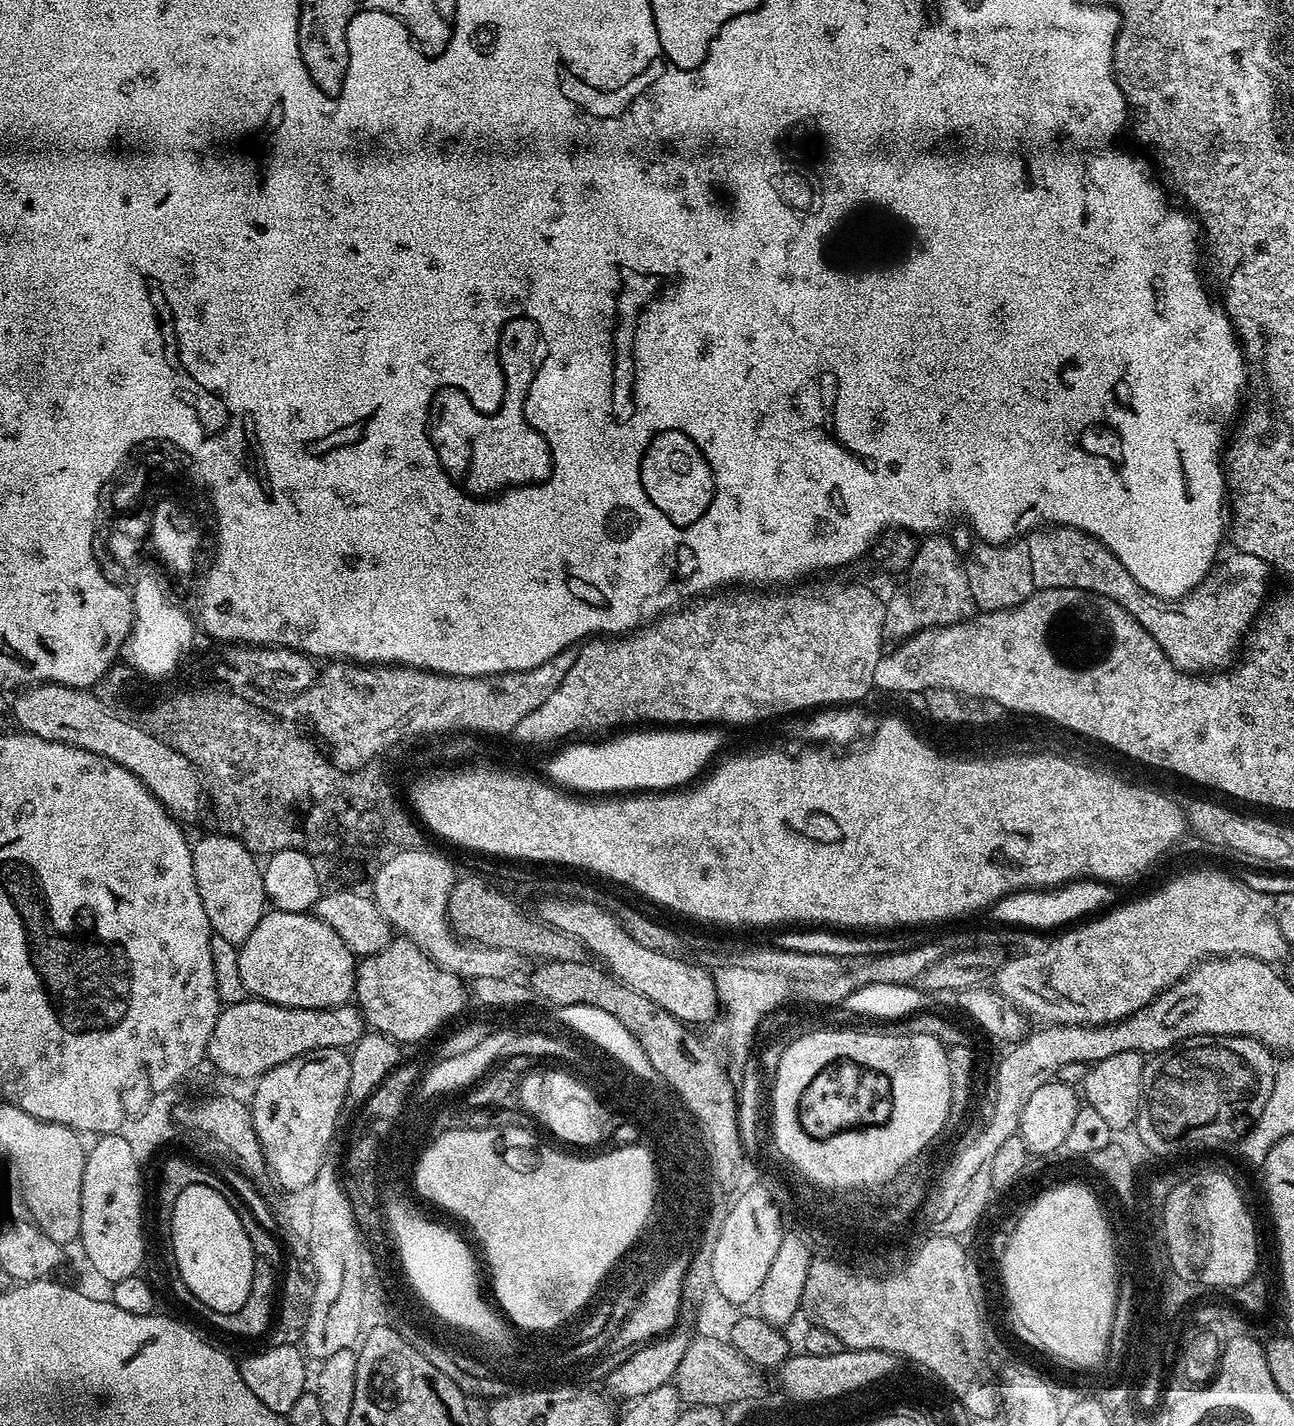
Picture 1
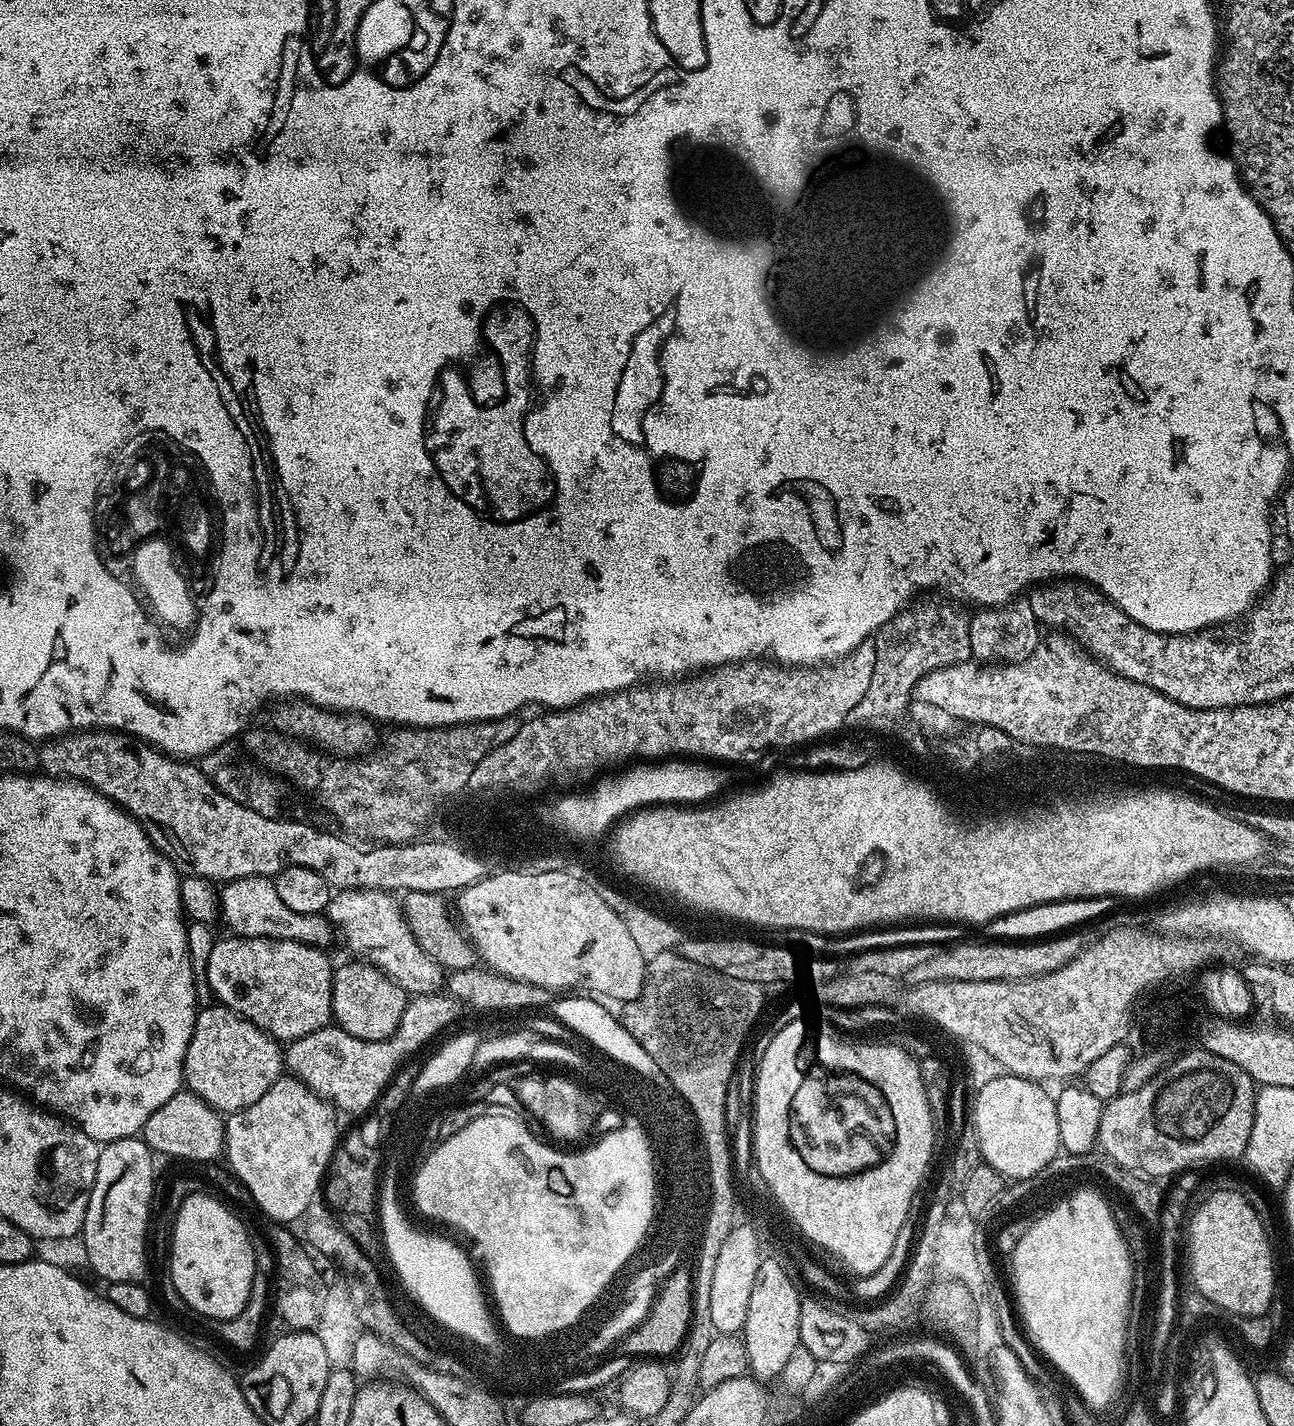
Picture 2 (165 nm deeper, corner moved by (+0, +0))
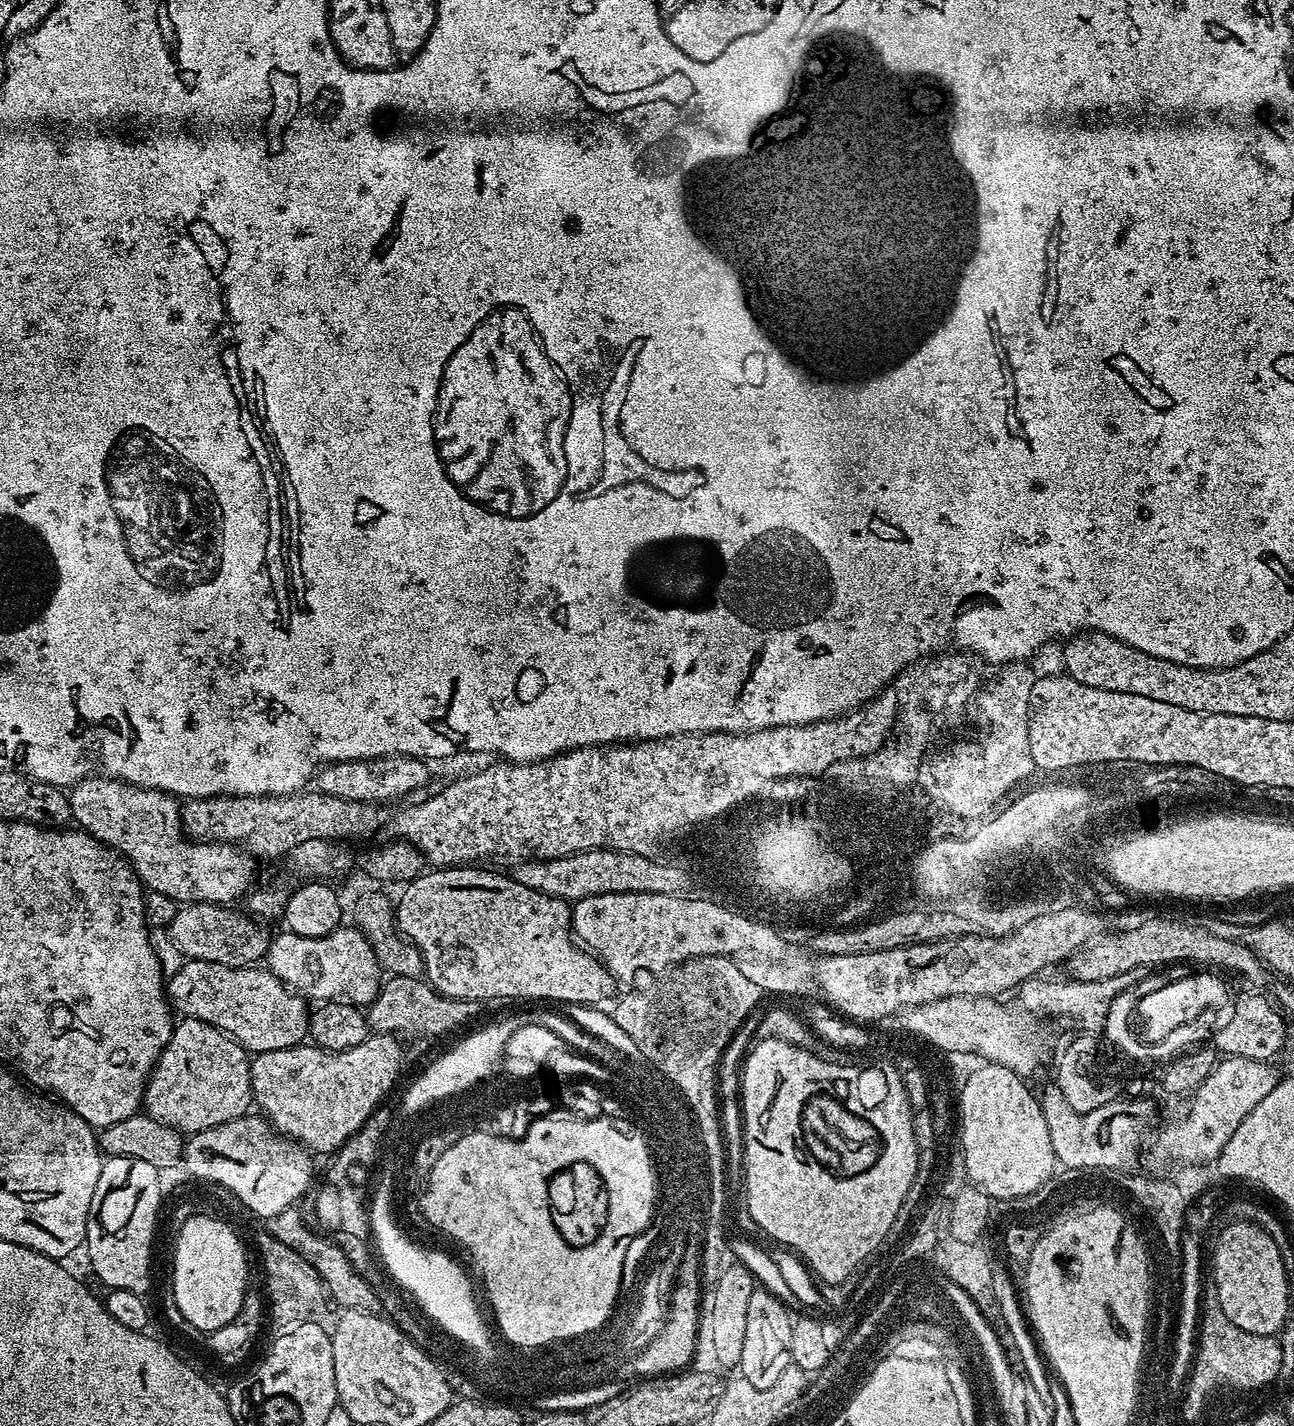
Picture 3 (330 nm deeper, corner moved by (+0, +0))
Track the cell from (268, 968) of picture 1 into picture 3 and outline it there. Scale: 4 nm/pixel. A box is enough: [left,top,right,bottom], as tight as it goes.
[166,958,310,1054]

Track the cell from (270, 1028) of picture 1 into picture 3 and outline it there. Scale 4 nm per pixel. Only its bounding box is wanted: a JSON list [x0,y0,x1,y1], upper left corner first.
[143,1018,254,1134]

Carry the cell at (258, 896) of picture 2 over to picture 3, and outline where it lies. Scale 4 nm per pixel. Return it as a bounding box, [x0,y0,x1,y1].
[170,904,270,968]

